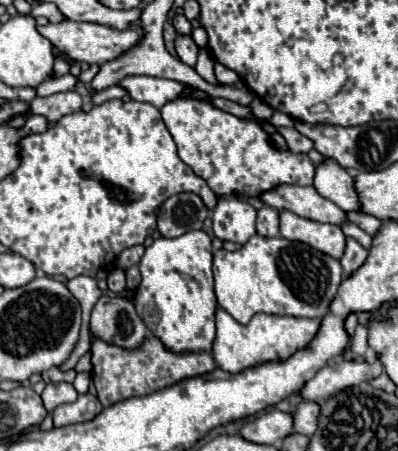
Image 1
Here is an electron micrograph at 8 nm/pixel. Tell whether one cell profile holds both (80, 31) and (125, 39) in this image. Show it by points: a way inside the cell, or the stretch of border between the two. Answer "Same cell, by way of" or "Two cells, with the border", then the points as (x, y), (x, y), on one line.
Same cell, by way of (92, 39)

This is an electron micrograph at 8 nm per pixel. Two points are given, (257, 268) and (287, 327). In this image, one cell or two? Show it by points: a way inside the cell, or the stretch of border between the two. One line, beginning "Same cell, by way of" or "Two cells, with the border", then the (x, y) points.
Two cells, with the border (219, 307), (228, 312), (236, 322), (243, 325), (249, 324), (250, 320), (259, 313), (311, 318), (321, 321)

